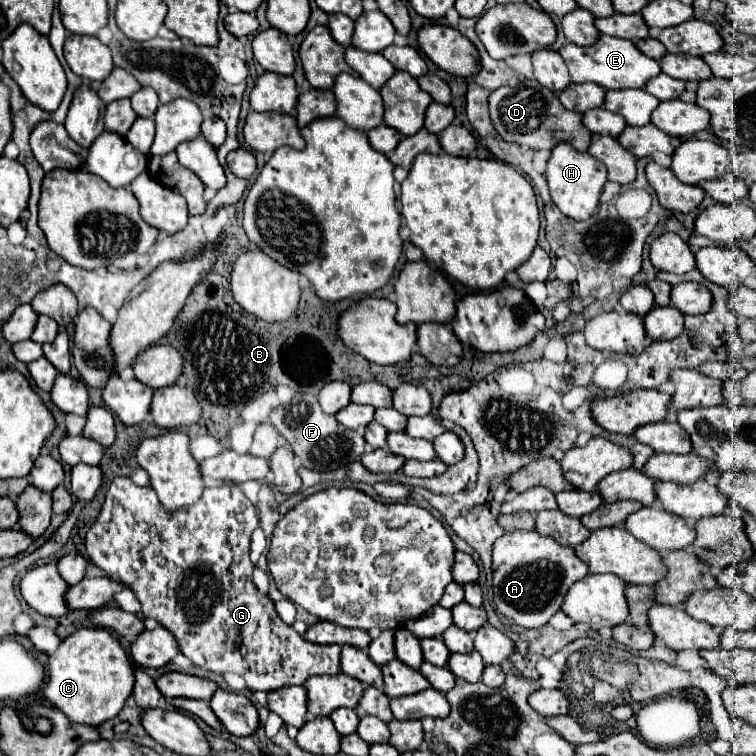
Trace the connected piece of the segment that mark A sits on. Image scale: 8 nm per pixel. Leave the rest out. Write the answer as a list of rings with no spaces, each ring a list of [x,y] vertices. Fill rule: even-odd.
[[[511,531],[493,543],[493,601],[501,615],[515,619],[525,629],[543,627],[559,609],[569,587],[589,573],[587,565],[571,547],[561,547],[555,539],[543,537],[537,531]]]

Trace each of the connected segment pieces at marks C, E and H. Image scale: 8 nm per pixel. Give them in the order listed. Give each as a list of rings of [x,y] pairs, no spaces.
[[[83,627],[65,637],[49,655],[43,697],[79,725],[101,725],[113,719],[125,705],[135,685],[133,667],[121,645],[105,629]]]
[[[601,35],[595,45],[579,47],[573,43],[565,43],[559,49],[561,57],[569,67],[569,75],[573,83],[597,83],[603,89],[629,89],[629,87],[645,87],[645,83],[659,75],[659,63],[643,55],[629,39],[617,39]]]
[[[559,143],[551,151],[545,177],[549,183],[551,199],[559,207],[559,211],[575,221],[585,221],[593,215],[595,207],[599,205],[599,195],[607,181],[607,171],[597,159],[591,159],[591,155],[575,151],[569,143]]]

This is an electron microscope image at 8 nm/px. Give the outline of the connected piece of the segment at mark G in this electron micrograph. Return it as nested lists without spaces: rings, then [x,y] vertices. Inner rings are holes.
[[[115,477],[97,521],[85,535],[85,549],[87,557],[105,575],[115,577],[135,593],[143,617],[155,619],[173,633],[179,651],[197,667],[219,675],[237,673],[251,691],[275,691],[287,685],[303,685],[311,675],[339,673],[341,647],[307,643],[291,625],[281,621],[273,601],[253,585],[251,573],[255,565],[249,559],[249,543],[257,525],[255,505],[235,483],[207,487],[197,503],[169,513],[151,487],[137,487],[127,477]]]

